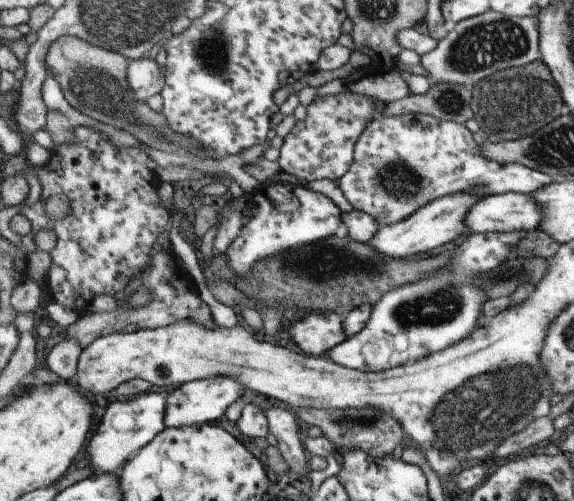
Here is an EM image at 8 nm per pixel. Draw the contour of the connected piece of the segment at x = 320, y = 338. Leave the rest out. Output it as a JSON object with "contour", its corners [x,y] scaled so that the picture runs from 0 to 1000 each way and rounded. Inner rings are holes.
{"contour":[[[564,621],[503,645],[502,653],[493,653],[491,665],[505,673],[528,705],[556,713],[605,679],[599,639],[599,631],[585,621]]]}

